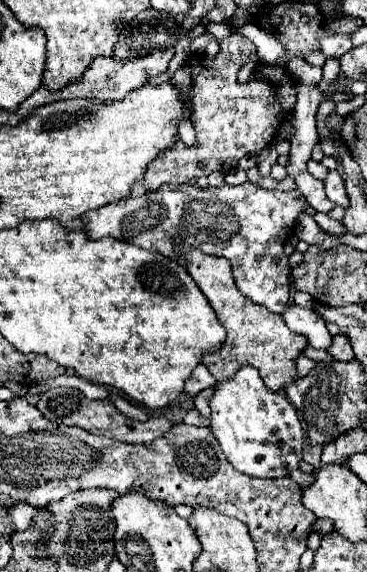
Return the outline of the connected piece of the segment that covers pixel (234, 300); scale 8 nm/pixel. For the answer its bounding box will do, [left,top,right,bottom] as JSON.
[188,251,308,391]

